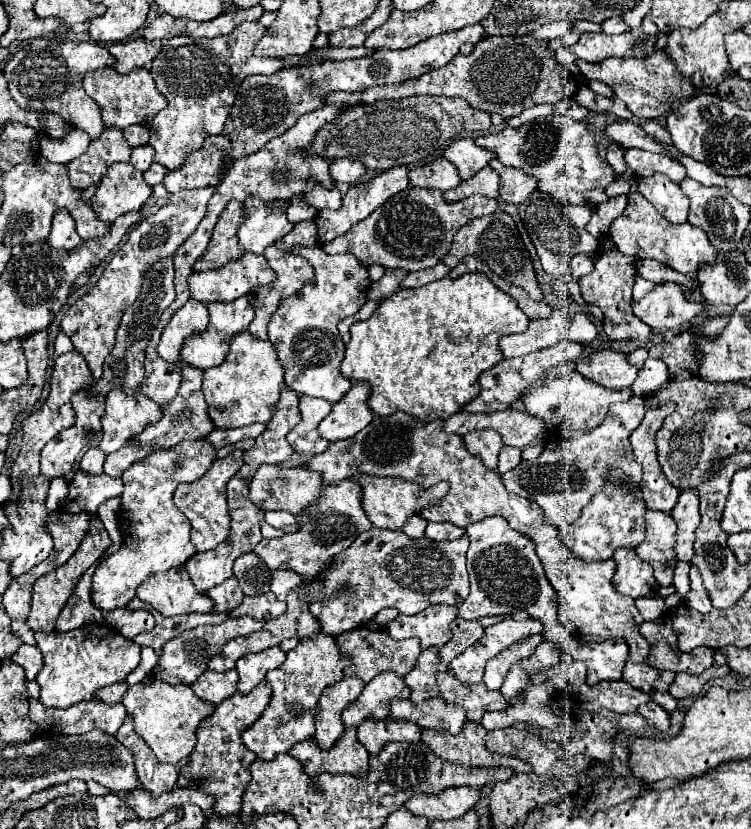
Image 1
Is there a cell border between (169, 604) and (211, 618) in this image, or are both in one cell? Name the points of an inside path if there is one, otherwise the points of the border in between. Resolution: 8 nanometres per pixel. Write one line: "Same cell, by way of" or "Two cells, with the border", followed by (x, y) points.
Two cells, with the border (136, 596), (141, 601), (149, 603), (153, 609), (156, 609), (165, 617), (213, 612)

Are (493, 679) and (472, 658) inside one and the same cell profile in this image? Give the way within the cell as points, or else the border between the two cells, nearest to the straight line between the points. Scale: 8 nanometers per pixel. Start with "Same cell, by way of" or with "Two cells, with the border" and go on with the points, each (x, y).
Two cells, with the border (483, 682), (485, 667), (493, 657), (496, 657), (503, 649), (519, 643), (525, 637), (543, 634)

